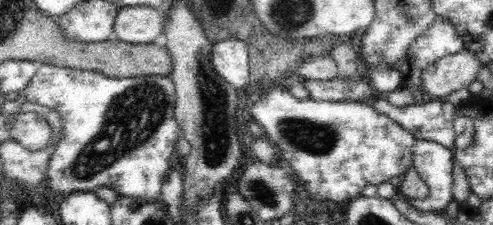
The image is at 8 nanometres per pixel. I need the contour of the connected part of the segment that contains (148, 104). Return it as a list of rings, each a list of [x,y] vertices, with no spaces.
[[[39,64],[38,71],[34,77],[27,84],[25,91],[25,98],[27,103],[41,105],[45,108],[60,113],[62,121],[62,129],[58,132],[58,136],[52,147],[51,155],[49,157],[48,166],[45,169],[44,178],[47,181],[47,189],[49,191],[59,191],[59,193],[73,193],[77,191],[91,190],[97,191],[101,186],[111,186],[119,197],[132,197],[137,199],[149,199],[161,196],[161,188],[163,182],[166,180],[166,175],[170,172],[171,155],[179,139],[183,137],[183,133],[177,118],[174,116],[176,107],[176,88],[175,84],[169,76],[142,76],[142,77],[129,77],[129,78],[113,78],[106,77],[105,75],[89,71],[75,70],[67,66],[55,66]]]

